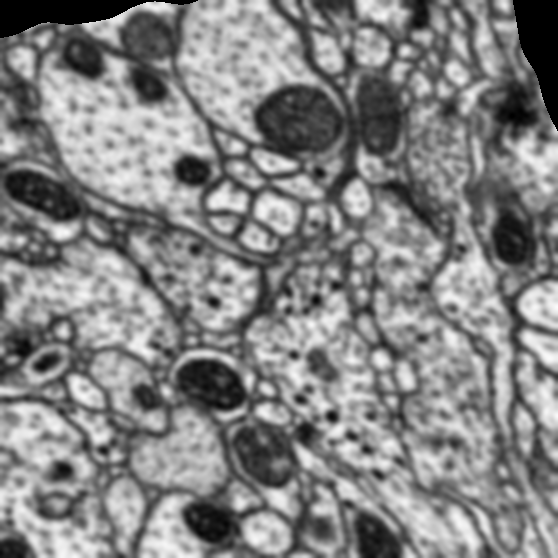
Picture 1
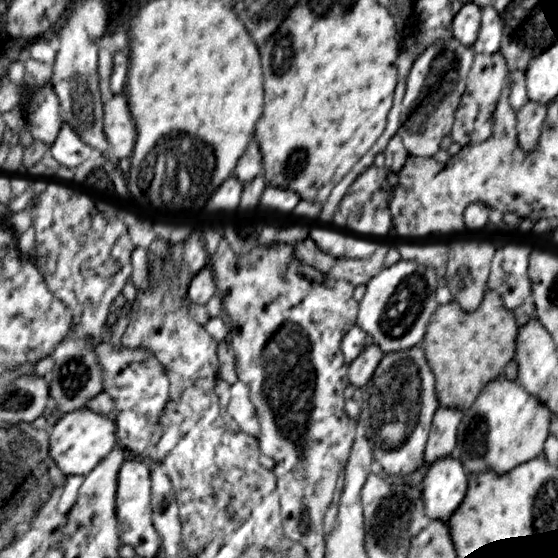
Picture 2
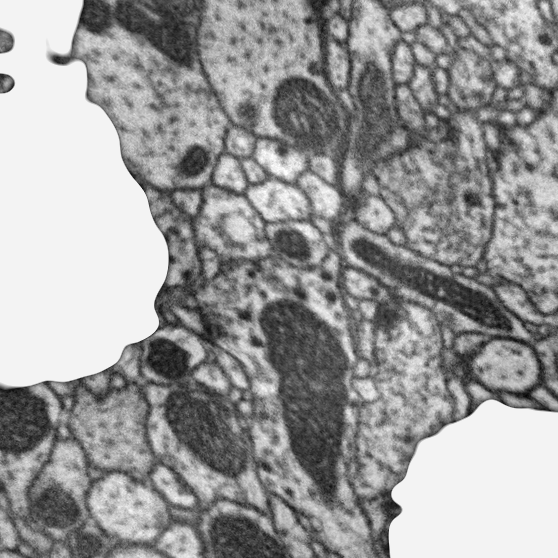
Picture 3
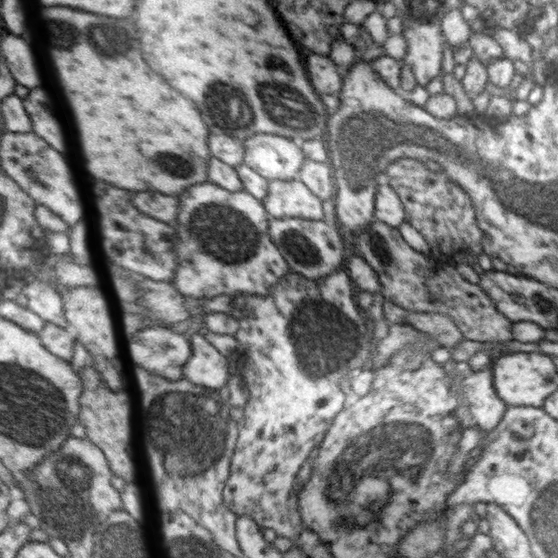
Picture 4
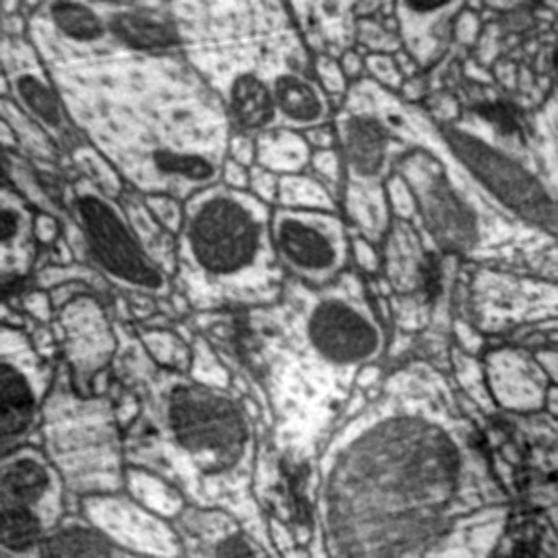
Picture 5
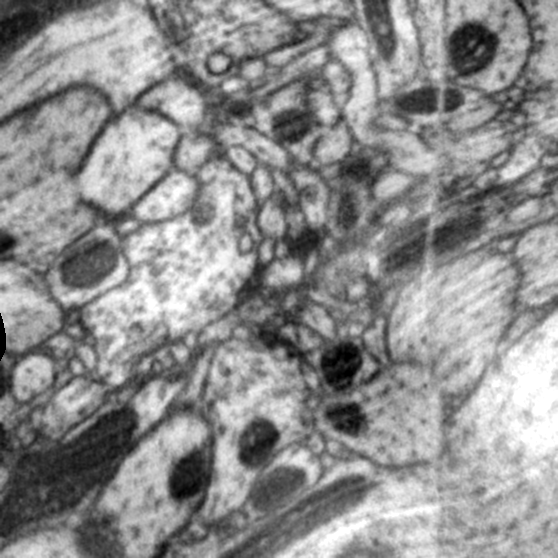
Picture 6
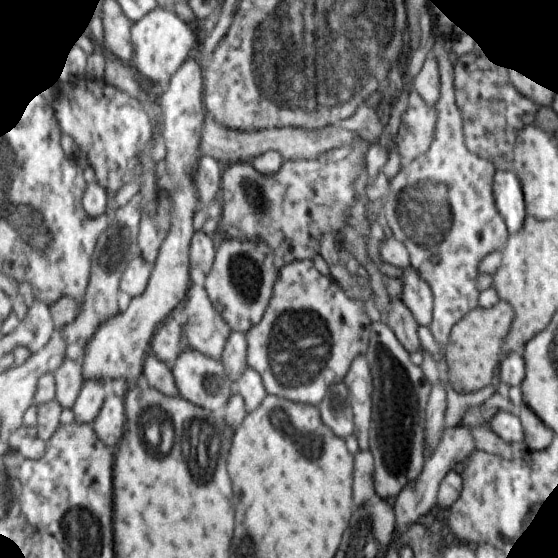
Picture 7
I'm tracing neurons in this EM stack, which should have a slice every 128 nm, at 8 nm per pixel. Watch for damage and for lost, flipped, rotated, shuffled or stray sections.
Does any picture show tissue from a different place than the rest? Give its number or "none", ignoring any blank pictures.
6

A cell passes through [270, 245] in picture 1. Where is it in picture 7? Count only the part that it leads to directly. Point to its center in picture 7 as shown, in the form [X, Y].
[308, 337]

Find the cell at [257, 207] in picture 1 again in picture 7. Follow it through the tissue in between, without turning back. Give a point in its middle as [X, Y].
[204, 331]

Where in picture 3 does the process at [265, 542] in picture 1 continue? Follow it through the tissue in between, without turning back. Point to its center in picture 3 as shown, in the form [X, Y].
[180, 541]

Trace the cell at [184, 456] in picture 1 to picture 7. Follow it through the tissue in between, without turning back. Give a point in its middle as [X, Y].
[534, 272]

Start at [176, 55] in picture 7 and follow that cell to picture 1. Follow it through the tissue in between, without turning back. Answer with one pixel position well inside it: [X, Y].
[551, 305]

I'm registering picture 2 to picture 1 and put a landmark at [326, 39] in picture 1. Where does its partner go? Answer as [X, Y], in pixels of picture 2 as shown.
[104, 117]

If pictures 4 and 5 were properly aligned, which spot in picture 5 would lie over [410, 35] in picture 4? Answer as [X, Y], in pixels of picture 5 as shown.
[417, 25]

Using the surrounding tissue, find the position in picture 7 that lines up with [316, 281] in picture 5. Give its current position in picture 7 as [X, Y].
[255, 256]

